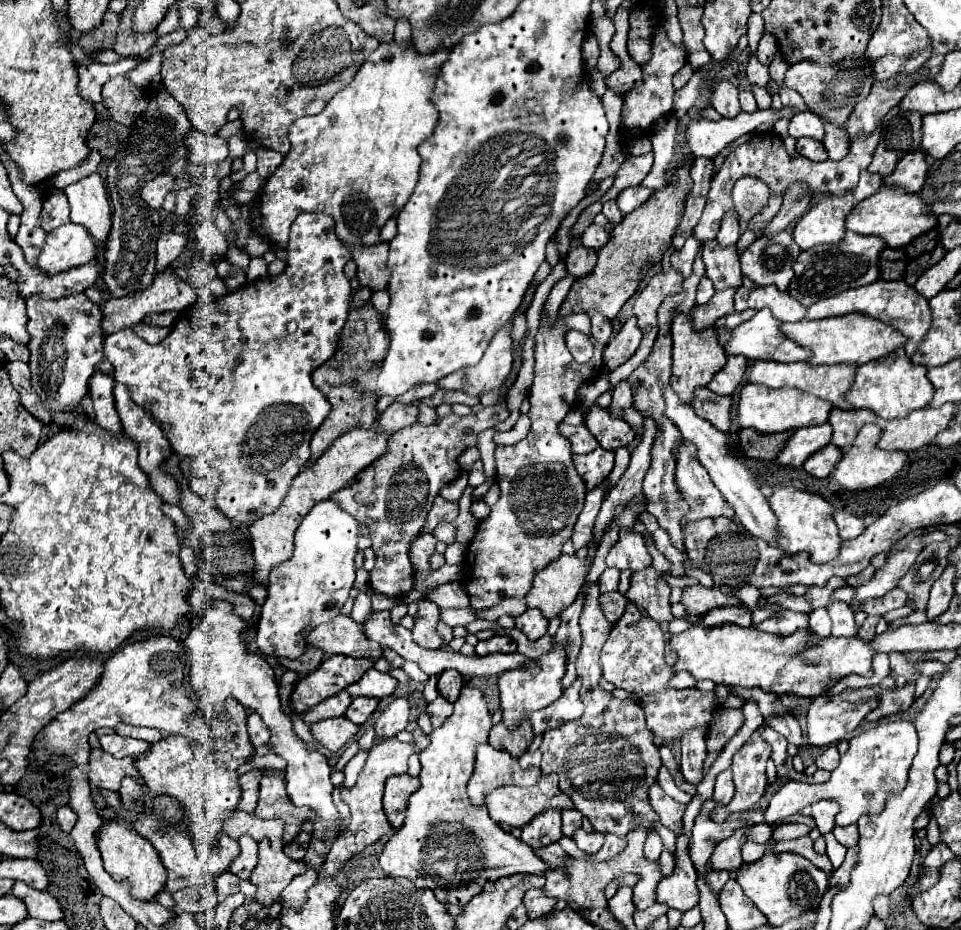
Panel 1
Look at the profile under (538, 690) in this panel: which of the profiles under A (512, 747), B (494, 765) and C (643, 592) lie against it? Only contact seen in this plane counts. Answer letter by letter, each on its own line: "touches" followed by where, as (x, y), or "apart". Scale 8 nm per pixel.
A: touches (513, 729)
B: apart
C: apart

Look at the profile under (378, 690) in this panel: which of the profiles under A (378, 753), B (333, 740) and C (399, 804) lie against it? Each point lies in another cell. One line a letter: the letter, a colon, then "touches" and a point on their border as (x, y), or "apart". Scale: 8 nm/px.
A: apart
B: apart
C: apart

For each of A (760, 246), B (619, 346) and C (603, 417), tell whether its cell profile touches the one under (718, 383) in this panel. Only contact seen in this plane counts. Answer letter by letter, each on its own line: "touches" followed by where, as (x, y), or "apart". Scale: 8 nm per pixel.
A: apart
B: apart
C: apart

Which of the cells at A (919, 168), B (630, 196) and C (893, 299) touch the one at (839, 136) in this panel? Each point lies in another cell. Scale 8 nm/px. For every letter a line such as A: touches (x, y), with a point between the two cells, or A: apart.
A: apart
B: apart
C: apart

